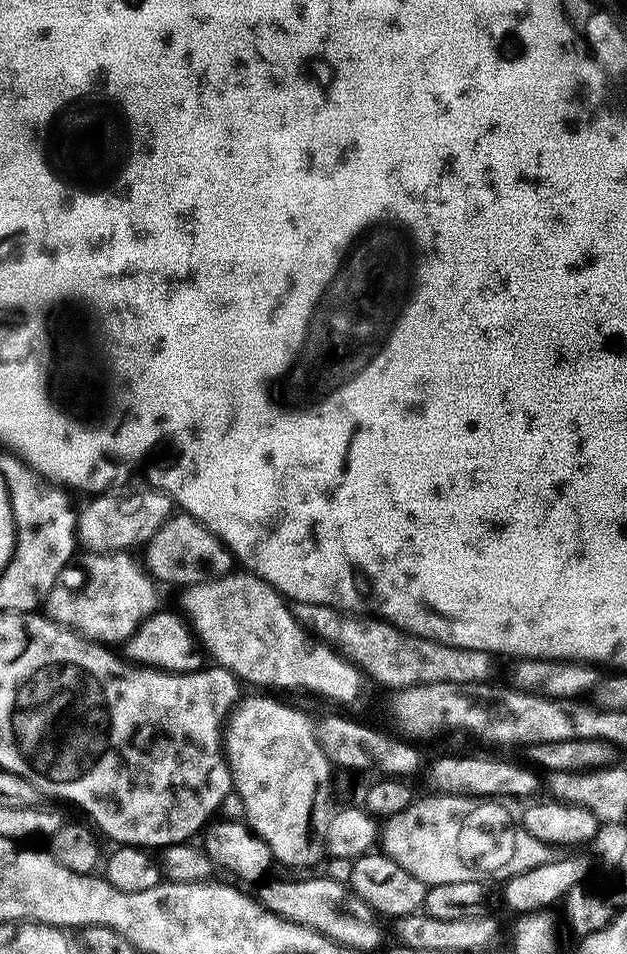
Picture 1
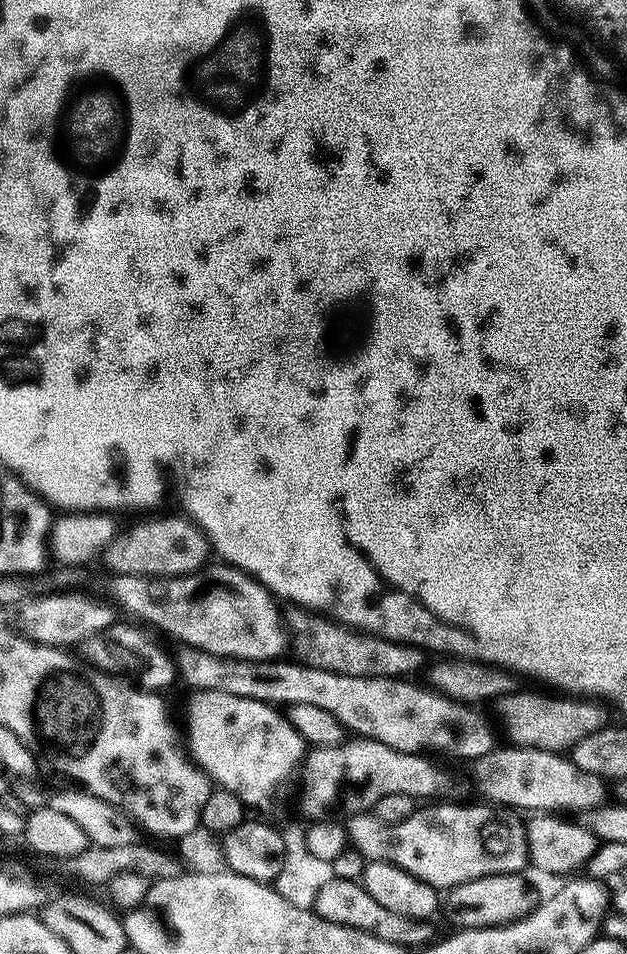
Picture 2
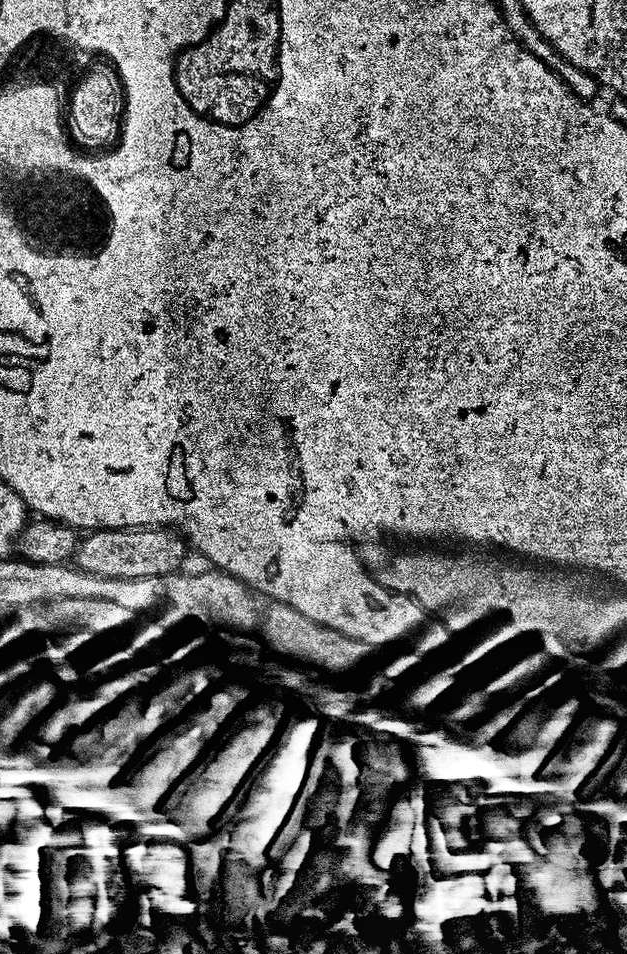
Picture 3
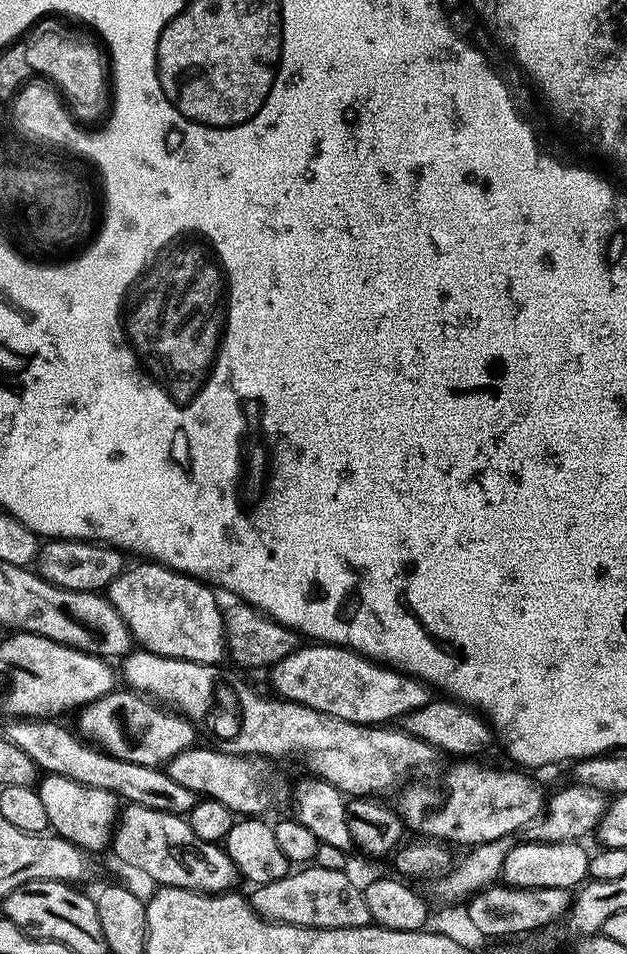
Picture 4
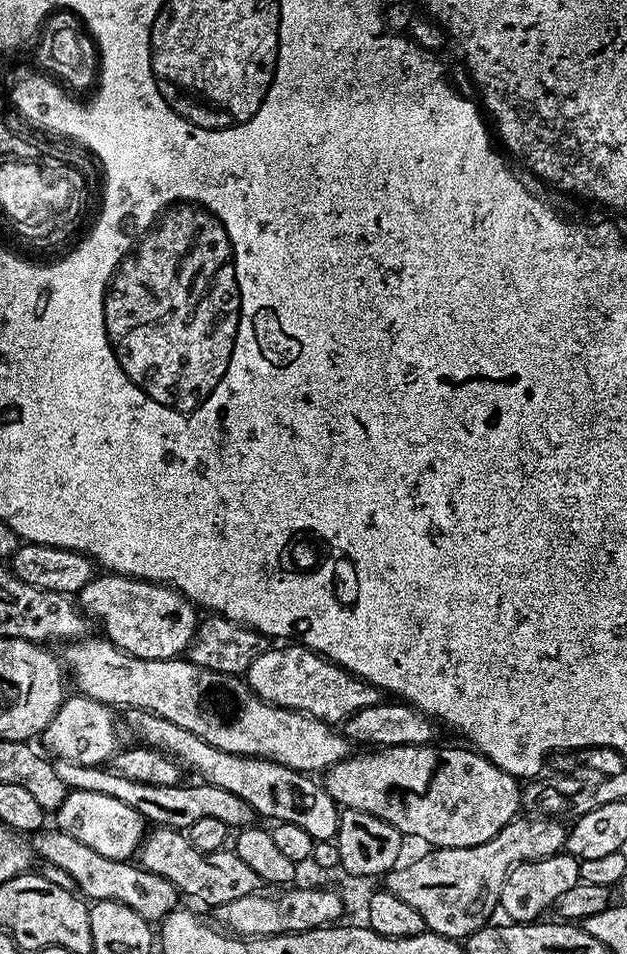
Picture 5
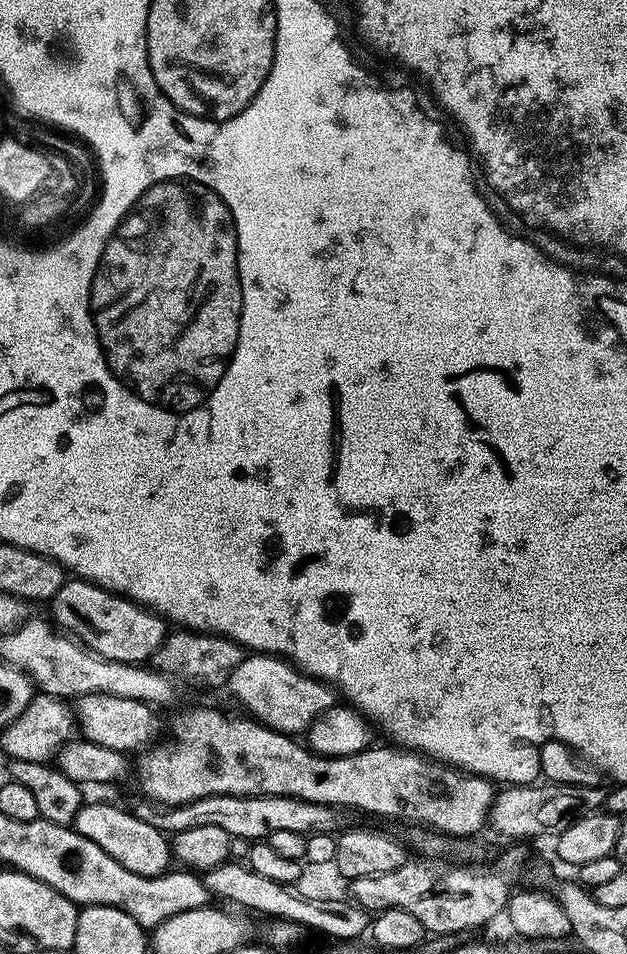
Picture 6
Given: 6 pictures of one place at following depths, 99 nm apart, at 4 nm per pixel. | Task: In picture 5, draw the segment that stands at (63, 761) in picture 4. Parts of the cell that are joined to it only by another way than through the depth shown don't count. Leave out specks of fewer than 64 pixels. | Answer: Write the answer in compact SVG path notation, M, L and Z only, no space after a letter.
M56 760L58 778L66 782L69 790L91 790L98 794L106 794L117 802L126 802L130 810L138 810L149 825L161 828L188 830L196 822L206 818L224 822L230 830L249 827L253 823L254 813L251 806L238 794L230 794L230 790L222 790L222 786L194 782L181 782L170 786L154 786L146 782L134 782L122 774L113 772L111 767L98 764L76 764L73 760Z

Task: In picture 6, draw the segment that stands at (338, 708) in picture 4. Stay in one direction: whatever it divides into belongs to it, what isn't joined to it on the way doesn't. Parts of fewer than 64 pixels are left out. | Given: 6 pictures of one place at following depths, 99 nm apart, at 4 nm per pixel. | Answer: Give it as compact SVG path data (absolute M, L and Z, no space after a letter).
M267 654L245 655L244 660L238 662L234 674L230 674L226 688L232 691L233 698L248 711L245 713L251 719L265 728L285 734L303 733L312 721L338 702L333 685L306 675L282 656Z

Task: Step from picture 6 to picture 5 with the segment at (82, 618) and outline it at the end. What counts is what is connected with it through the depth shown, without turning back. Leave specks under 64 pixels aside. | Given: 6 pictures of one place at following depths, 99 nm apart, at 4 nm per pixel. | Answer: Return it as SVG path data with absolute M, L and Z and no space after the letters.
M93 575L92 581L78 594L78 607L93 625L100 624L104 631L101 632L103 639L134 658L175 660L187 653L188 644L194 638L198 627L198 609L181 592L167 584L156 584L153 580L133 580L131 576Z

